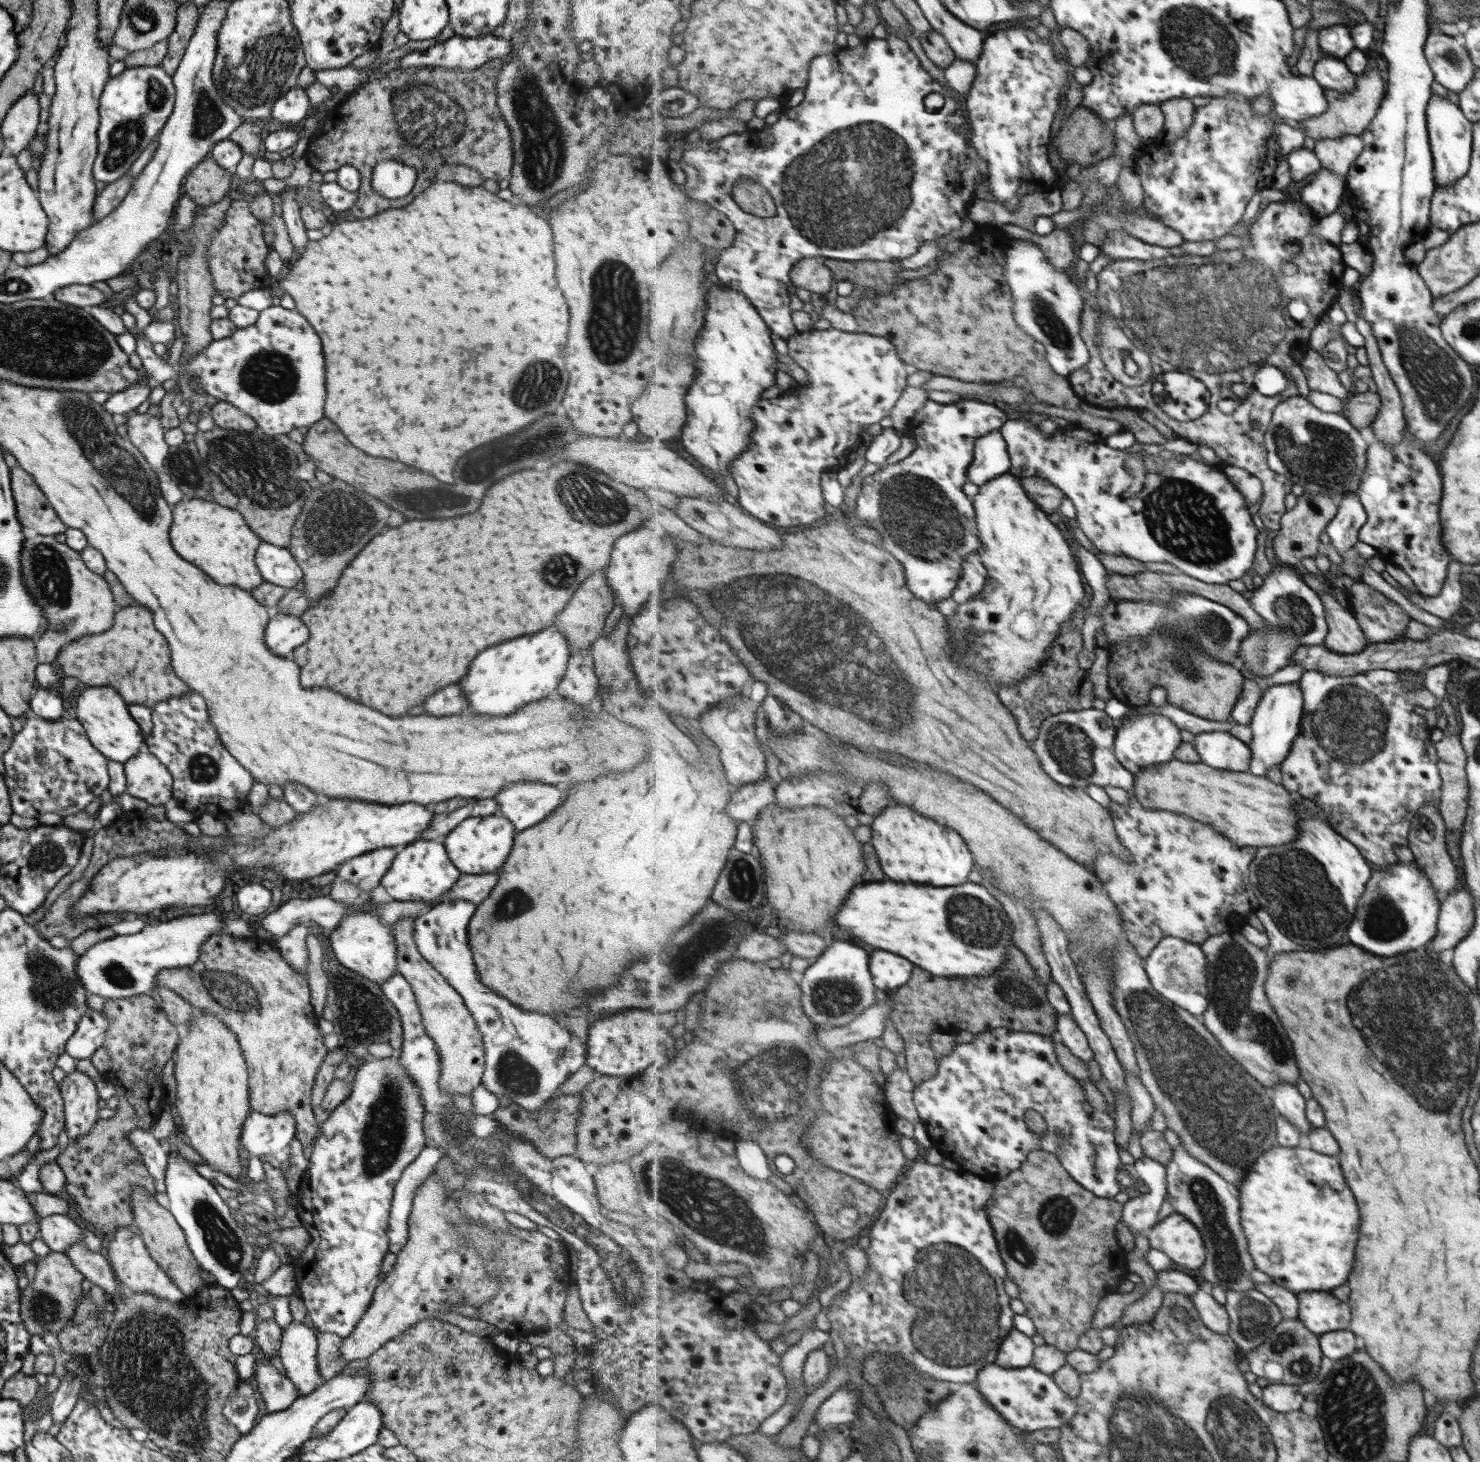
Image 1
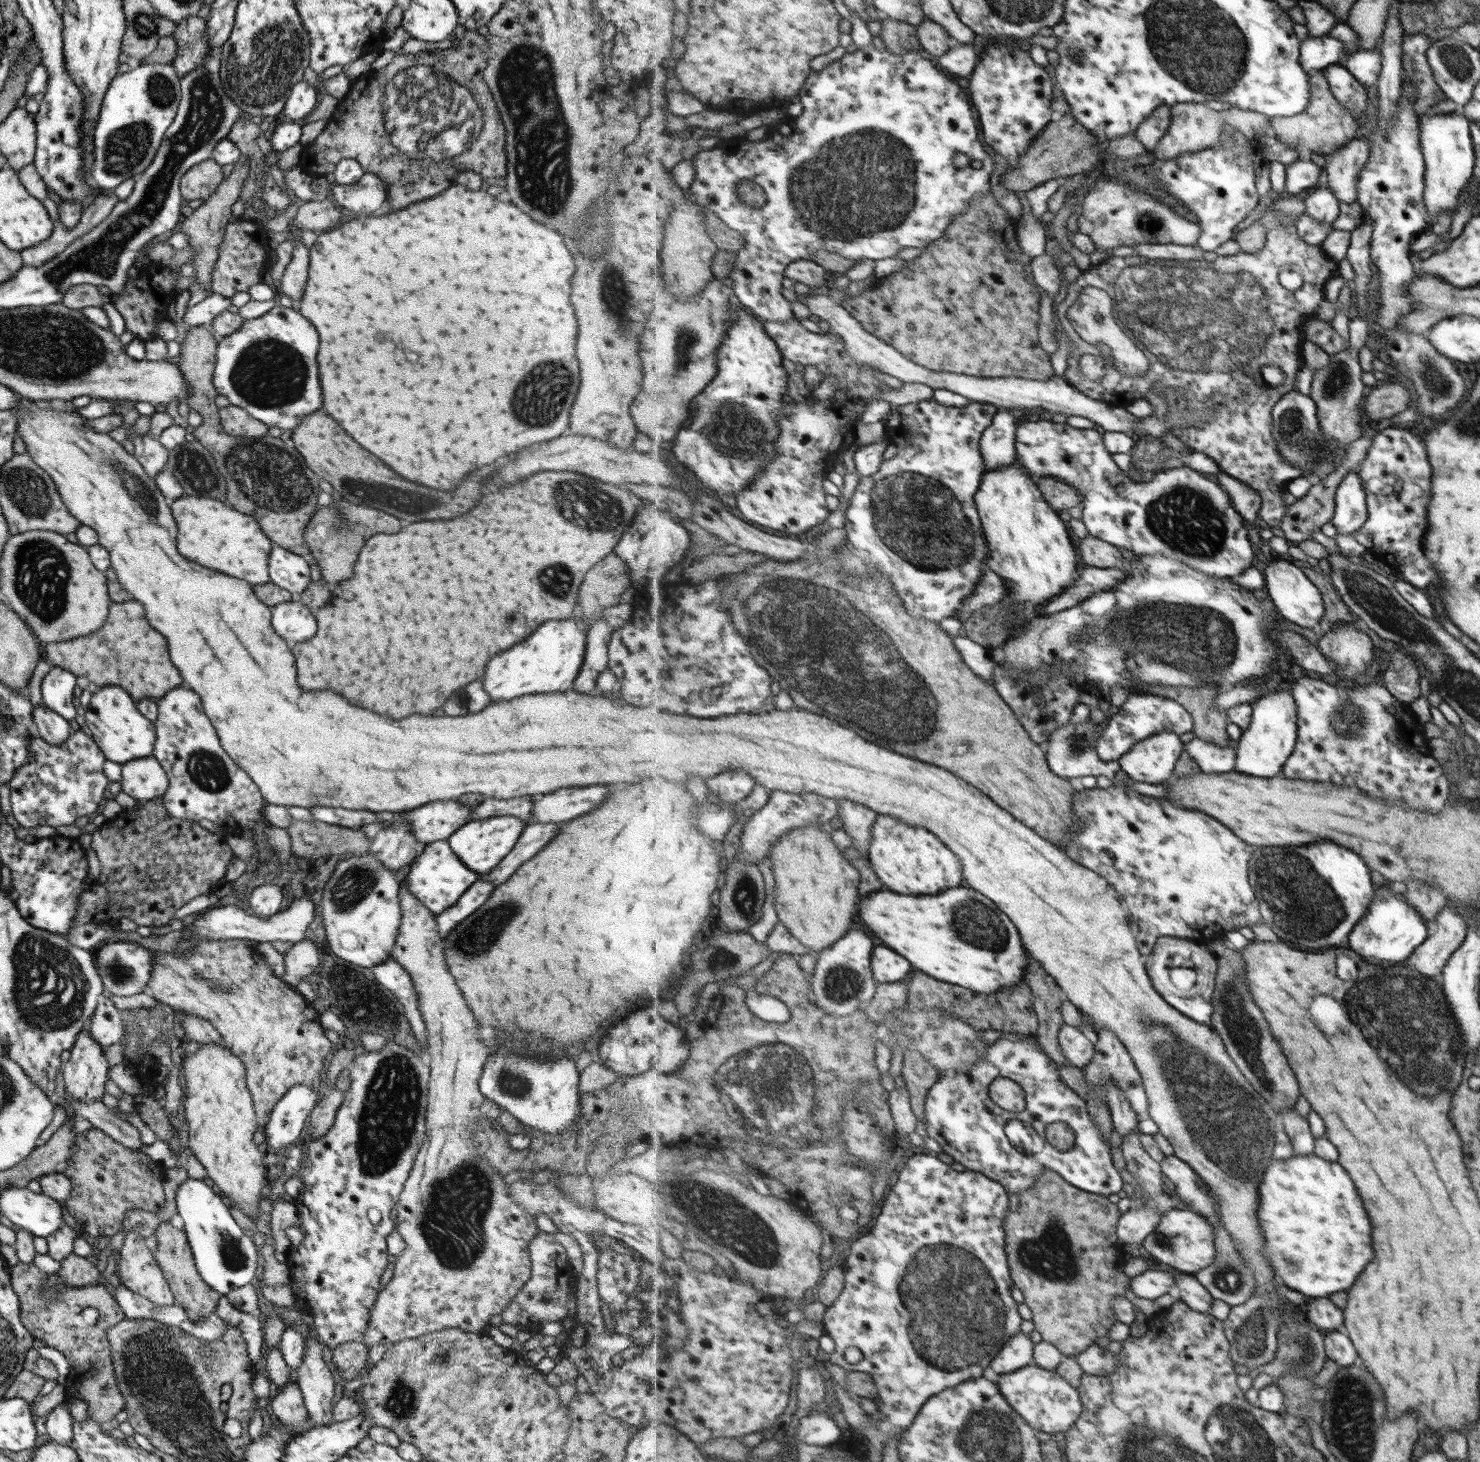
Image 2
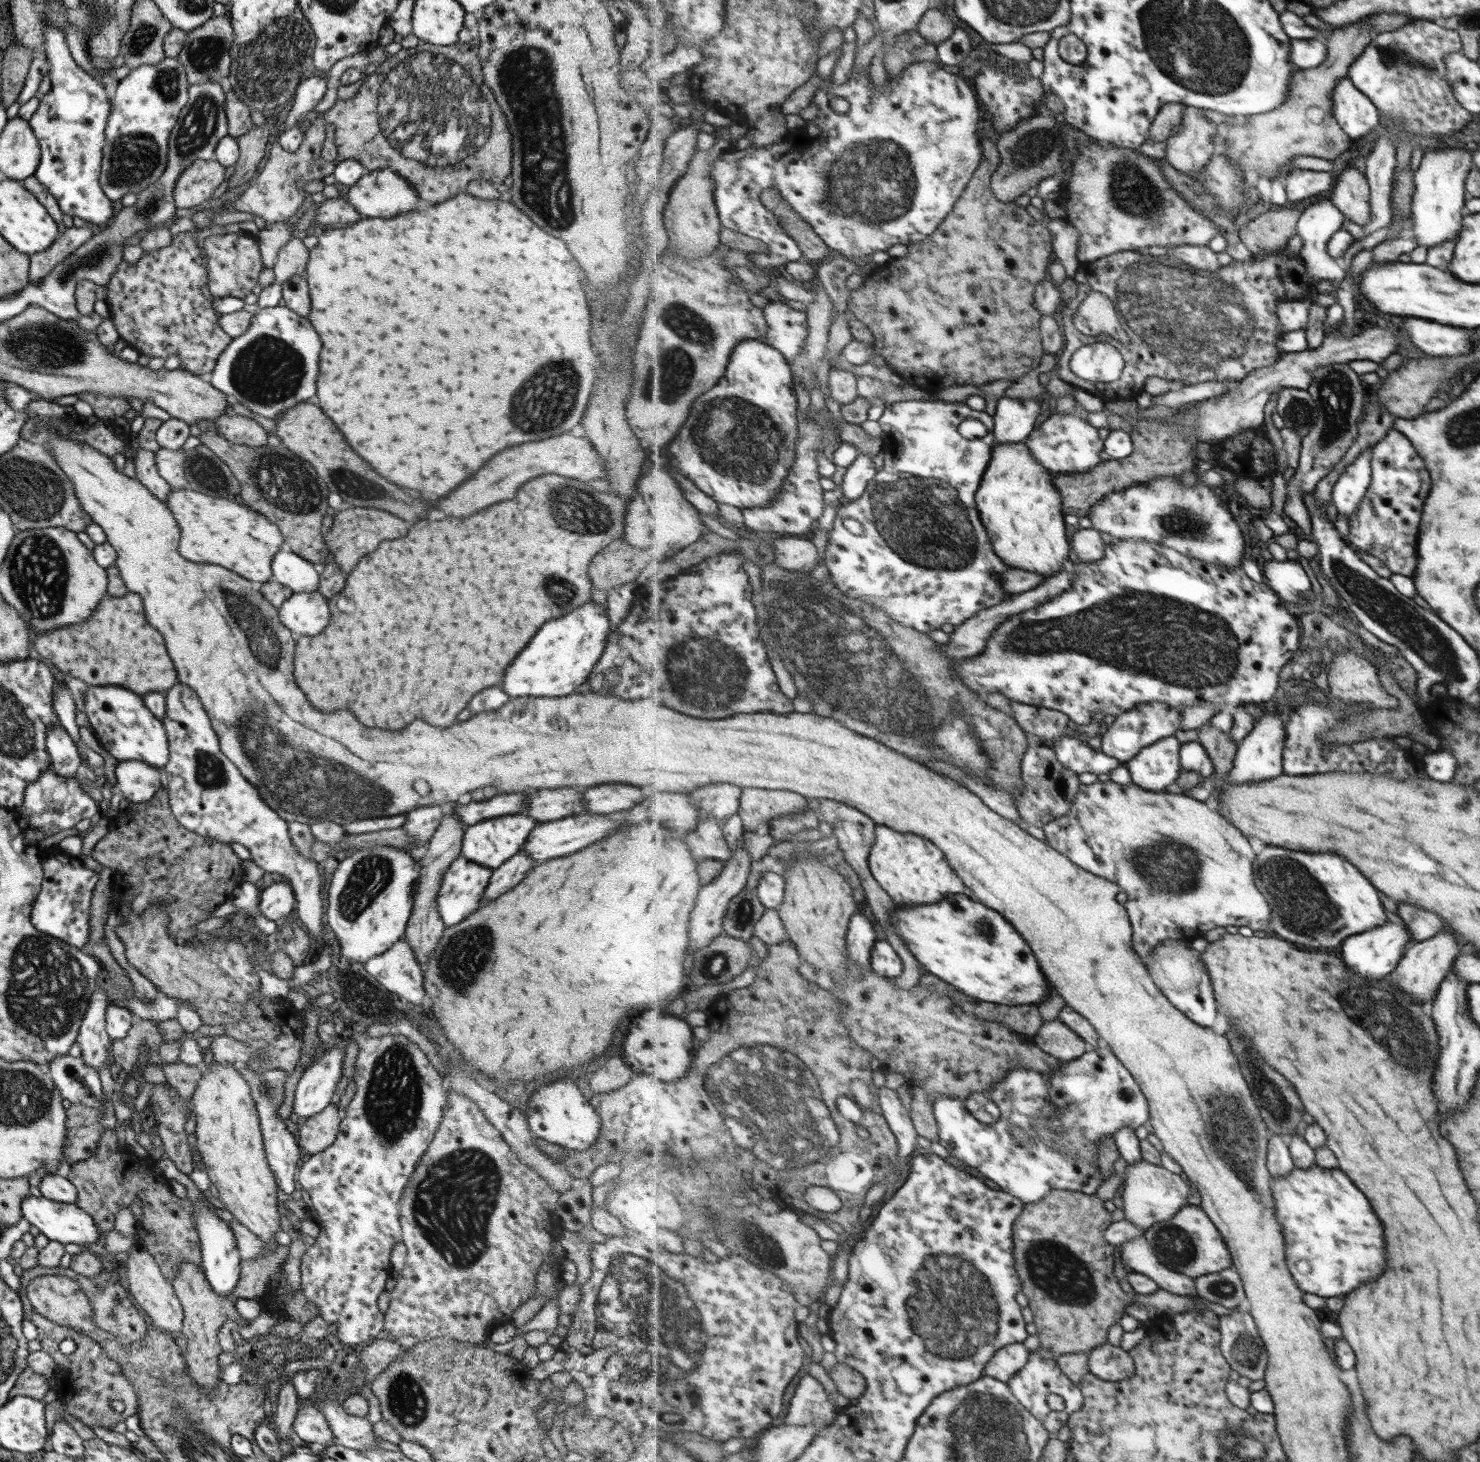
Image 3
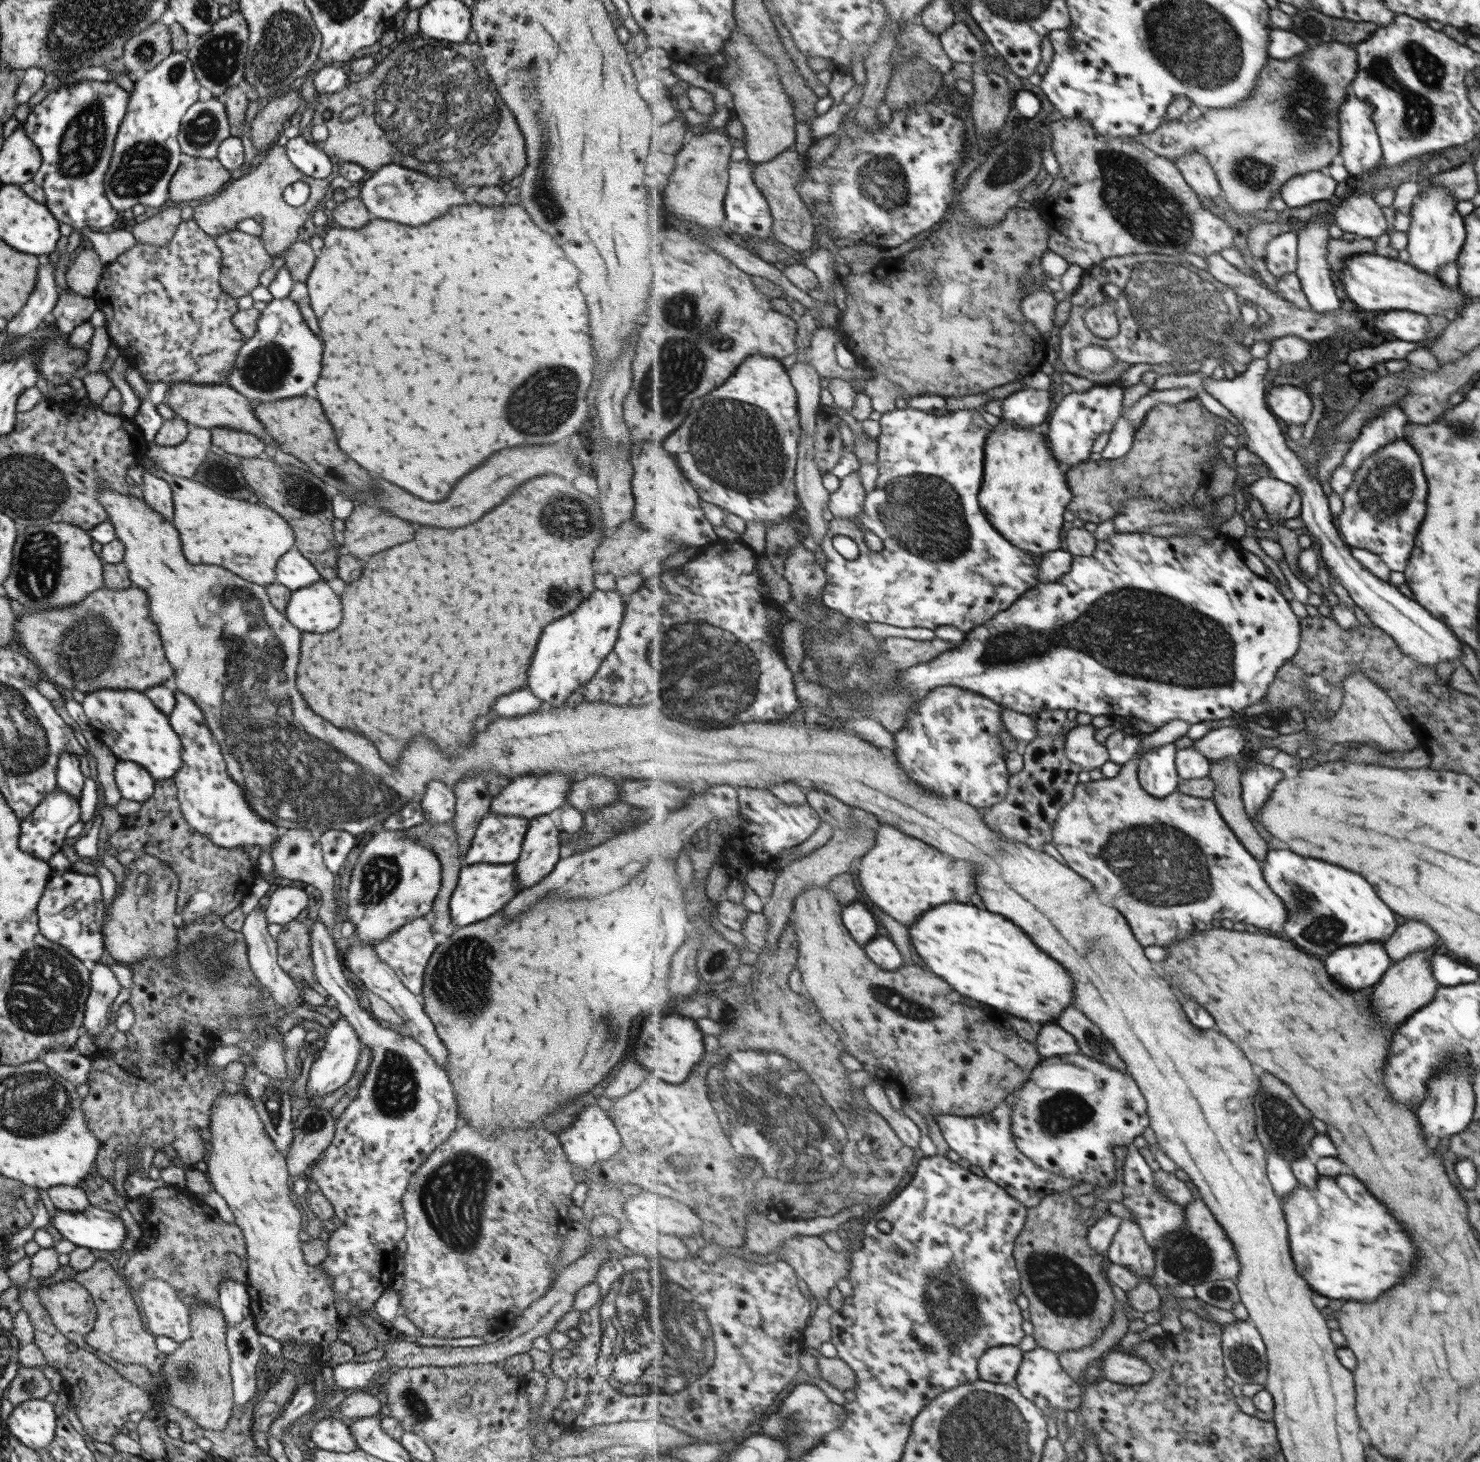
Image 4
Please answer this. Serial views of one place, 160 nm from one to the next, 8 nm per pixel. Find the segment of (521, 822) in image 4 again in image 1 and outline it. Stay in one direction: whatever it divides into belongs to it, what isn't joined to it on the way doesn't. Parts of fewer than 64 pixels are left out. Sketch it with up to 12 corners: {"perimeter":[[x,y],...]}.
{"perimeter":[[500,814],[468,818],[443,842],[466,874],[501,870],[515,827]]}

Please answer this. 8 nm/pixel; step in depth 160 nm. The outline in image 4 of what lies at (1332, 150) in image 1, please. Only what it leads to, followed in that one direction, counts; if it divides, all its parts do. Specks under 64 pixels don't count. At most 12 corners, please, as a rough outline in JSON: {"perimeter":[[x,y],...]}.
{"perimeter":[[1354,190],[1337,206],[1344,232],[1376,241],[1389,229],[1374,195]]}

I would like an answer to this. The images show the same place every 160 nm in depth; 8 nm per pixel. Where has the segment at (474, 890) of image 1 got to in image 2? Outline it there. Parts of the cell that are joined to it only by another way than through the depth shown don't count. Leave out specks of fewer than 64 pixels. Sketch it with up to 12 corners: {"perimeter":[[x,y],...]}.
{"perimeter":[[566,823],[526,825],[514,848],[478,879],[506,883]]}

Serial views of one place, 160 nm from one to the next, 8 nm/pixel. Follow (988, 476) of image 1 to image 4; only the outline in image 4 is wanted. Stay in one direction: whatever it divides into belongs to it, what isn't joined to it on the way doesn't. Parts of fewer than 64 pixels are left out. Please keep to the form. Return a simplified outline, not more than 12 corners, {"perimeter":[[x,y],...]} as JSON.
{"perimeter":[[1052,388],[1006,398],[1004,420],[1030,428],[1052,414]]}

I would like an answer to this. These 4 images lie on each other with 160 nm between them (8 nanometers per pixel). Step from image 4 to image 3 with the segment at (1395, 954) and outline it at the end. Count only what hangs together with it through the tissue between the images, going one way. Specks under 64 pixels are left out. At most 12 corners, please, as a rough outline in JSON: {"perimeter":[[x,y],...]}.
{"perimeter":[[1400,904],[1411,932],[1409,946],[1446,929],[1438,913]]}

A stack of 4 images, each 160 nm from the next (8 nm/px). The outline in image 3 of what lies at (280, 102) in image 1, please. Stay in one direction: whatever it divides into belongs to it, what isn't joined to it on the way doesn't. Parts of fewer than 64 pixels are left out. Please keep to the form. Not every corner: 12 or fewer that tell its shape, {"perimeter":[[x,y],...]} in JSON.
{"perimeter":[[313,74],[302,79],[286,109],[300,118],[326,92],[326,78]]}

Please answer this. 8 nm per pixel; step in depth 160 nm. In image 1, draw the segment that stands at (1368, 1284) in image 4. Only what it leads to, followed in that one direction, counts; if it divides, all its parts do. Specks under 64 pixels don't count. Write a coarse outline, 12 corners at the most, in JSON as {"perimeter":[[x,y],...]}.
{"perimeter":[[1276,1143],[1241,1187],[1256,1267],[1294,1292],[1354,1266],[1336,1158]]}

